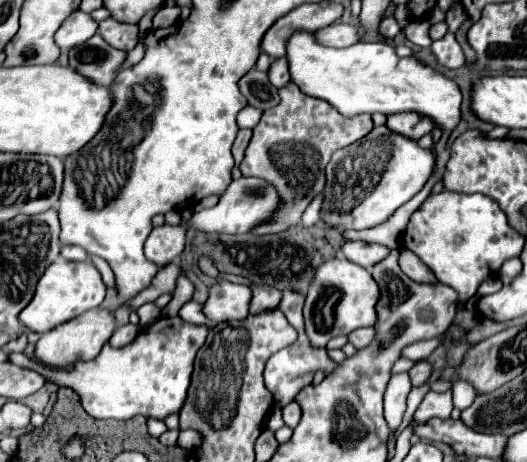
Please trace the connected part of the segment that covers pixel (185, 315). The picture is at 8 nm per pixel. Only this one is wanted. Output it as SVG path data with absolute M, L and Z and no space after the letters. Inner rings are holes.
M186 301L184 303L184 307L180 309L180 317L184 319L184 321L190 321L190 323L202 323L202 325L212 325L206 317L204 317L204 313L202 313L202 305L200 303L196 303L196 301Z

